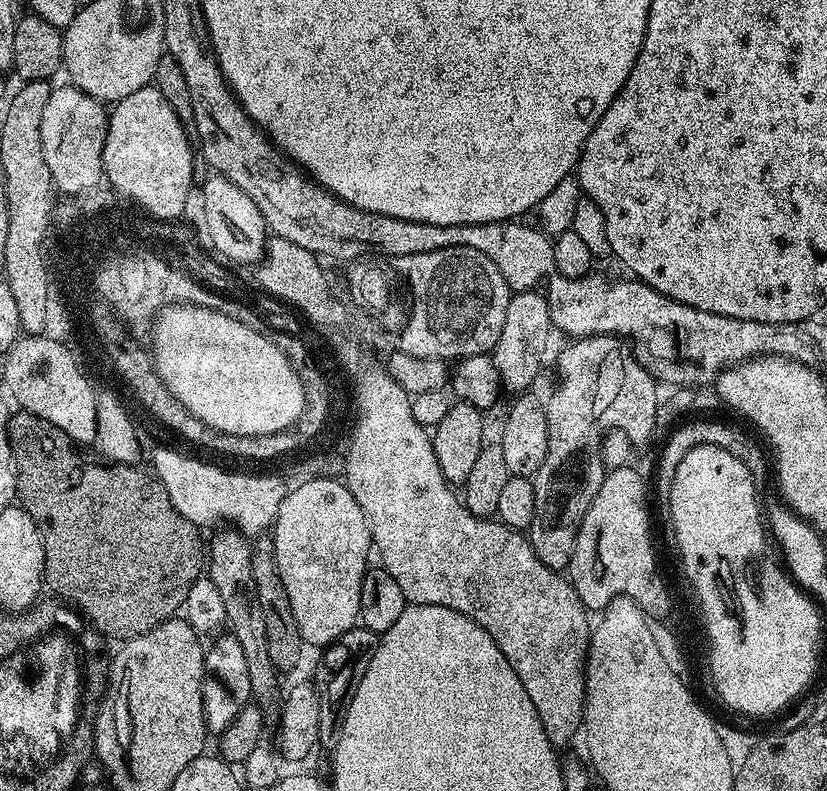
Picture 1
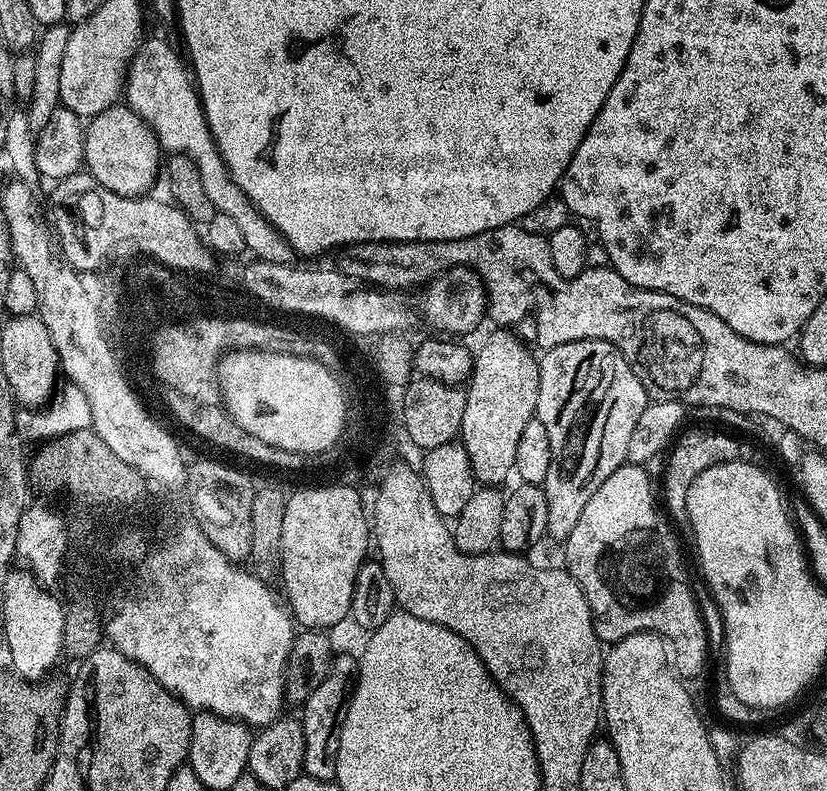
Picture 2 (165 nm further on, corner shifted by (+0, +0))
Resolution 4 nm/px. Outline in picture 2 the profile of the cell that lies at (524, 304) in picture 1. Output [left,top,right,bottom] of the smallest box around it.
[458,330,540,486]

